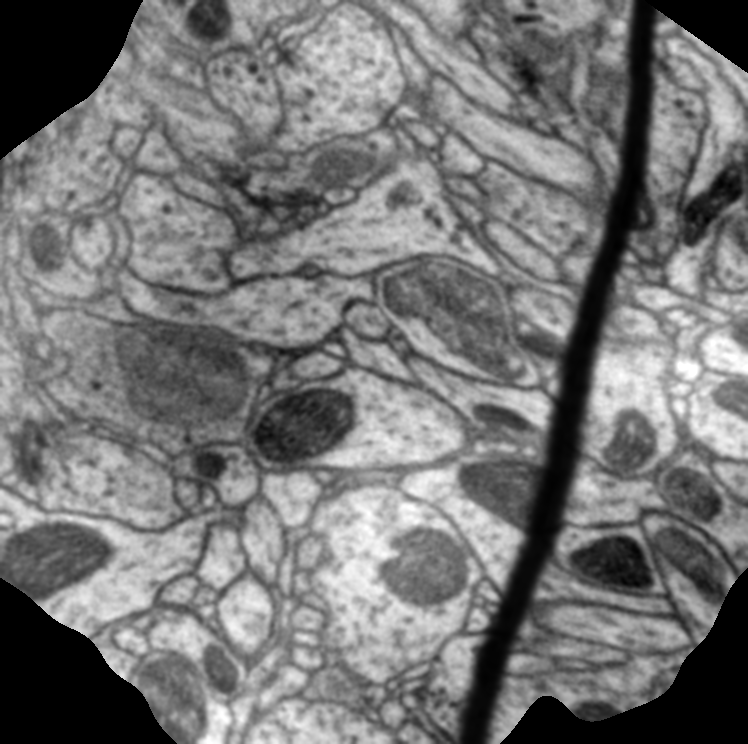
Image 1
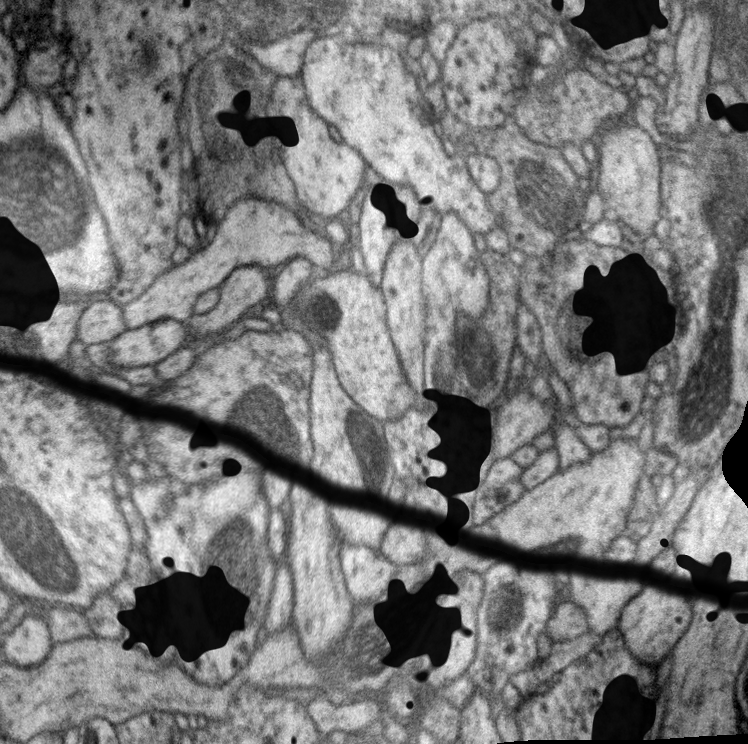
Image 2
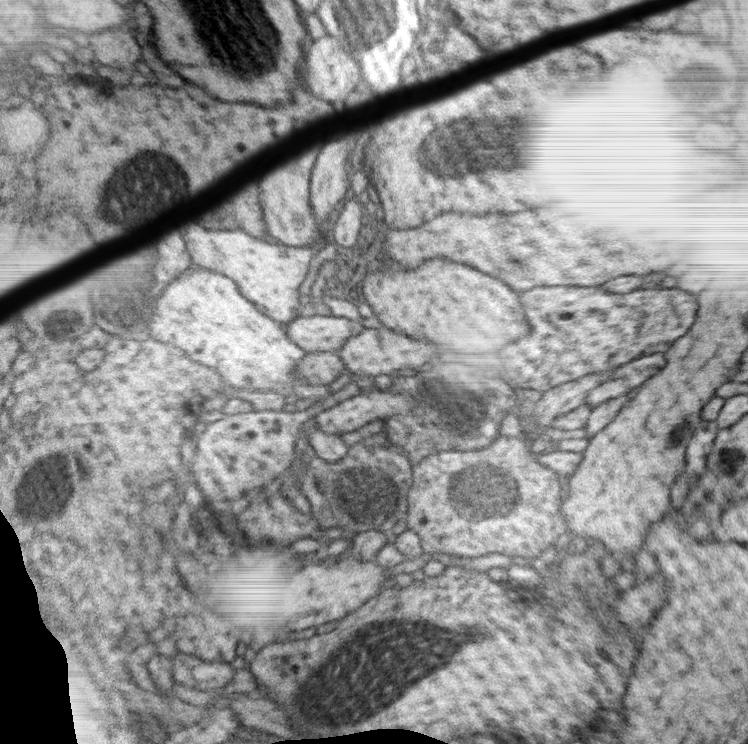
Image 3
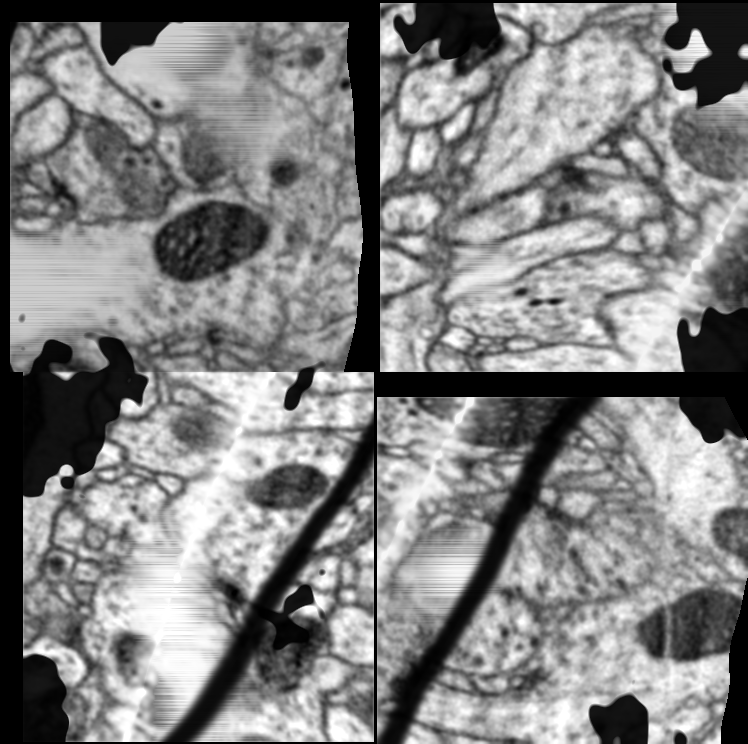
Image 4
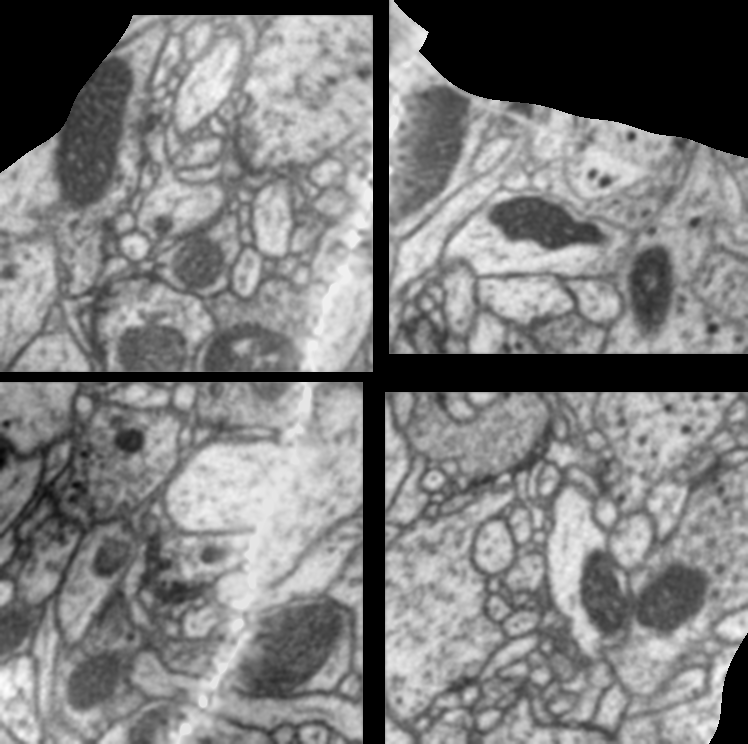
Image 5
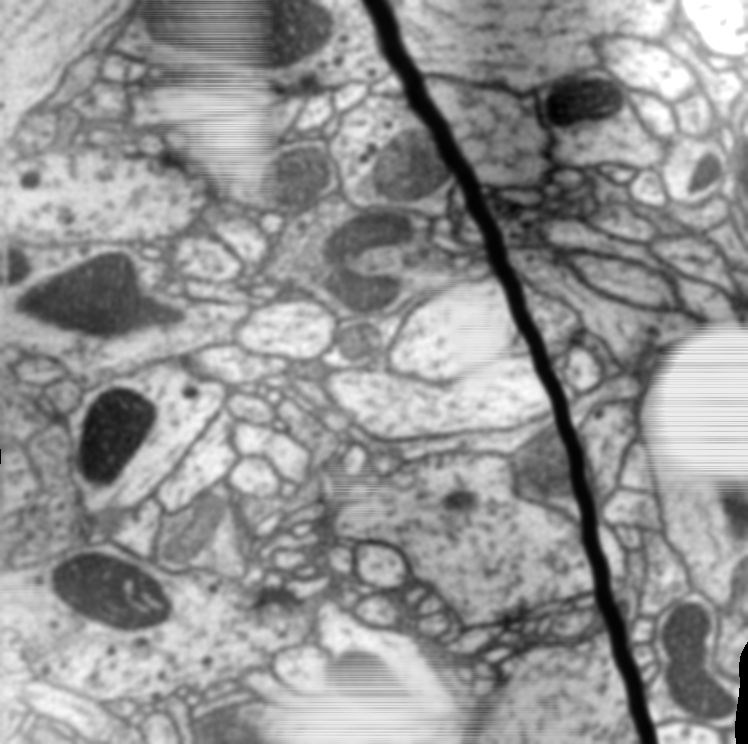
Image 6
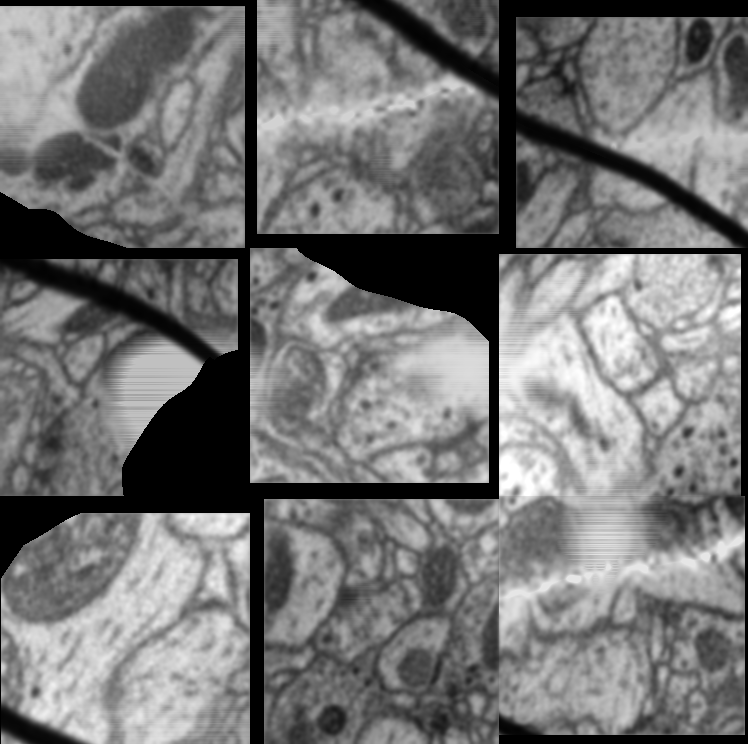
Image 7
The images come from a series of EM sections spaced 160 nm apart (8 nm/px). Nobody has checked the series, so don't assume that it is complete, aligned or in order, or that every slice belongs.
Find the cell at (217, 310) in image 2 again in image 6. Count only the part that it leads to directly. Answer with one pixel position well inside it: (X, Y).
(292, 460)

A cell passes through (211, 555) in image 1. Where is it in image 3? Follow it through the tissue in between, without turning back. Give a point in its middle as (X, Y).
(289, 211)

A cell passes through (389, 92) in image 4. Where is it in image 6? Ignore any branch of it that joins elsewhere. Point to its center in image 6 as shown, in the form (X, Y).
(695, 114)

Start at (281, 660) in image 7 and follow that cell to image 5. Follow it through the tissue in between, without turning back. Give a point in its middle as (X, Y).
(58, 456)

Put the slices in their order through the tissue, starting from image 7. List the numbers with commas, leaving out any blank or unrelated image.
7, 5, 6, 4, 3, 2, 1

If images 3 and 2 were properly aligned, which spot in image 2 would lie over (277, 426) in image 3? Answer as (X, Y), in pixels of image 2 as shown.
(461, 123)

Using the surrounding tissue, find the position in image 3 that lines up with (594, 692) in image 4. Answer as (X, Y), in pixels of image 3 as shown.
(140, 407)

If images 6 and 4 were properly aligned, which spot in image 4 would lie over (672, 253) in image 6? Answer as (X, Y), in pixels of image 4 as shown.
(384, 233)

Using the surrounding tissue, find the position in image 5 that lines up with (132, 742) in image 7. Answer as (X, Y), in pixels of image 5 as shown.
(67, 321)

